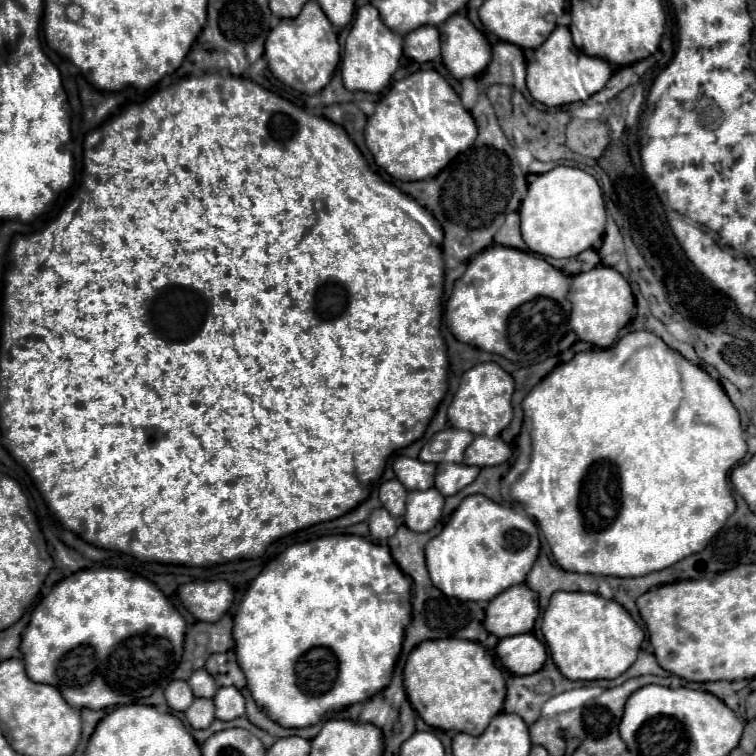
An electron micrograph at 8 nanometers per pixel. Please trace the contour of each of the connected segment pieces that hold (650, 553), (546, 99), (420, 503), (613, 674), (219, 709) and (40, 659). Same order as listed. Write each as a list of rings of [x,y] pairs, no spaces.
[[[631,332],[623,336],[611,348],[595,348],[589,352],[579,352],[573,356],[571,362],[559,364],[553,372],[549,372],[521,402],[523,406],[523,430],[519,436],[519,454],[517,462],[511,466],[507,476],[503,478],[503,498],[517,508],[523,508],[527,516],[531,516],[541,532],[545,534],[551,552],[561,568],[567,572],[579,574],[599,574],[599,576],[612,576],[635,578],[645,576],[663,568],[673,566],[675,562],[701,552],[711,538],[725,526],[727,518],[735,512],[735,500],[729,490],[729,472],[731,468],[747,454],[747,444],[743,436],[743,428],[739,422],[739,412],[725,394],[723,386],[713,380],[703,368],[691,364],[683,358],[677,350],[669,348],[659,336],[651,332]]]
[[[557,26],[551,36],[533,52],[527,64],[527,88],[531,96],[545,106],[563,106],[579,100],[589,100],[611,78],[613,68],[609,62],[593,56],[585,56],[571,42],[571,32],[565,26]]]
[[[429,488],[425,492],[413,490],[406,499],[406,512],[403,522],[413,532],[427,532],[437,524],[441,518],[445,498],[435,488]]]
[[[555,592],[543,612],[543,636],[551,658],[567,680],[613,680],[637,658],[643,630],[615,600],[587,592]]]
[[[233,686],[219,688],[213,702],[215,702],[215,718],[217,720],[227,722],[227,720],[235,720],[239,716],[245,716],[245,700],[243,700],[241,692]]]
[[[87,568],[87,570],[79,570],[79,572],[71,574],[69,578],[57,582],[53,586],[53,590],[35,606],[35,610],[31,614],[31,620],[29,620],[27,628],[25,628],[25,634],[23,634],[19,650],[23,654],[27,676],[33,682],[55,686],[63,694],[67,704],[77,708],[77,710],[81,710],[81,708],[101,710],[101,708],[109,708],[109,706],[117,706],[117,704],[133,704],[133,702],[137,702],[141,698],[149,698],[159,686],[165,686],[171,680],[171,674],[177,668],[177,662],[181,660],[181,654],[183,654],[183,634],[185,634],[185,620],[183,620],[183,616],[171,606],[171,602],[163,596],[163,592],[153,582],[149,582],[149,580],[129,572],[129,570]]]

